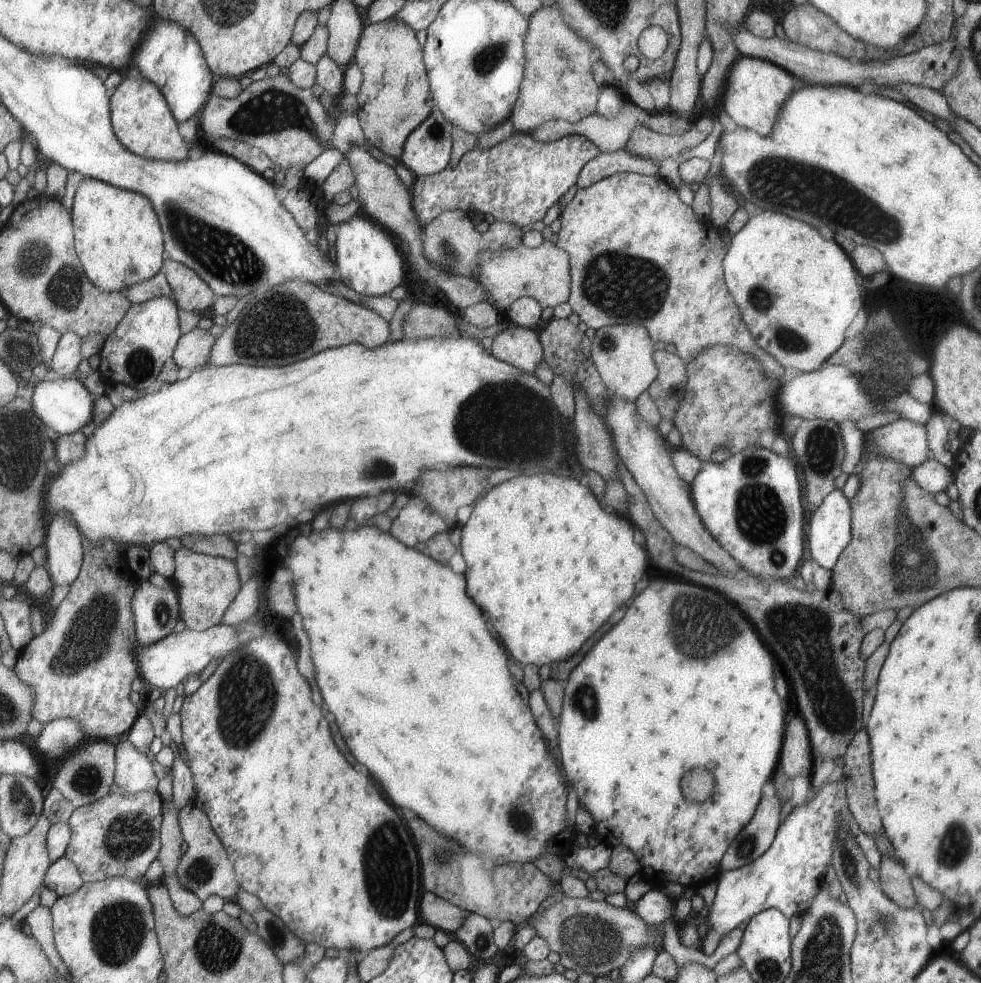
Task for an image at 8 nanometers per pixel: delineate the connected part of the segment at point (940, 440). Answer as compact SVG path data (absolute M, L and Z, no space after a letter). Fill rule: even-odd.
M938 409L935 415L932 415L930 420L927 420L926 440L929 442L930 458L951 470L954 450L947 451L943 446L945 446L945 442L953 442L955 444L954 434L948 429L948 419Z

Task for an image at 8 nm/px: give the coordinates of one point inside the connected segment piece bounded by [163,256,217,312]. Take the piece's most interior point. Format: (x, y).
(193, 293)

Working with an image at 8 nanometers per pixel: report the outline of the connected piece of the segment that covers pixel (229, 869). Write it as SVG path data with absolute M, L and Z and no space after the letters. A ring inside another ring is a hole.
M193 800L179 810L179 824L183 831L183 838L188 844L188 850L185 852L181 863L179 864L179 881L185 888L189 888L195 892L197 896L202 898L204 902L209 896L219 895L226 901L235 901L241 886L237 882L235 876L235 866L227 848L223 846L221 838L215 836L215 830L211 824L211 820L199 806L196 806Z

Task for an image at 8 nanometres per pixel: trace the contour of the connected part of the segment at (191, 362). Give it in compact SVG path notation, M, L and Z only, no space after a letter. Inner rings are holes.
M197 328L188 334L183 334L179 340L174 356L179 367L190 371L199 371L209 365L211 352L216 344L215 336L209 330Z

